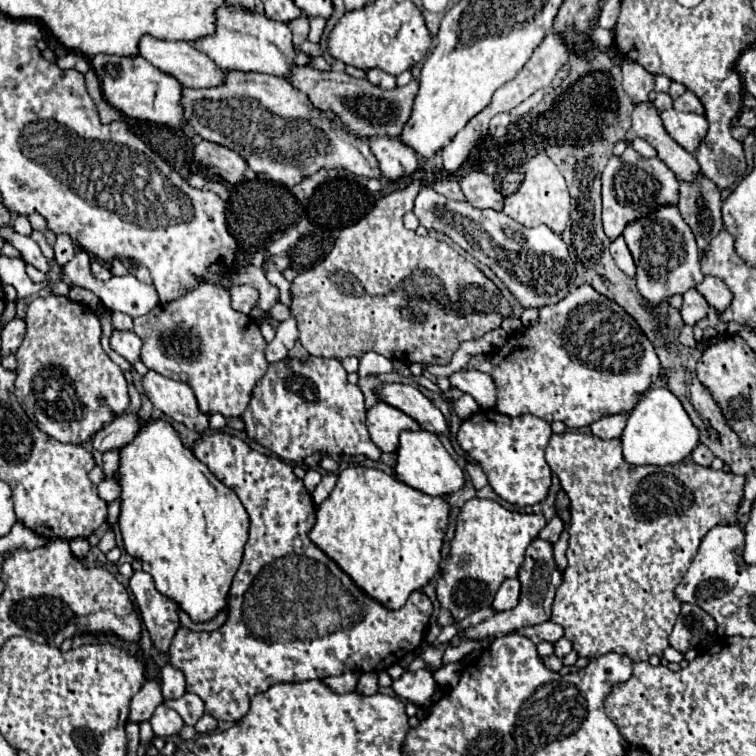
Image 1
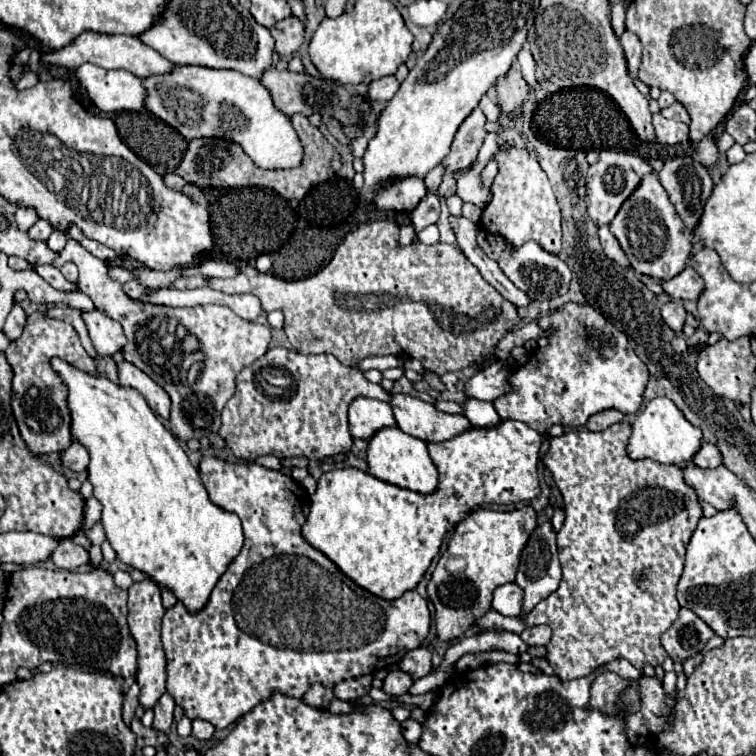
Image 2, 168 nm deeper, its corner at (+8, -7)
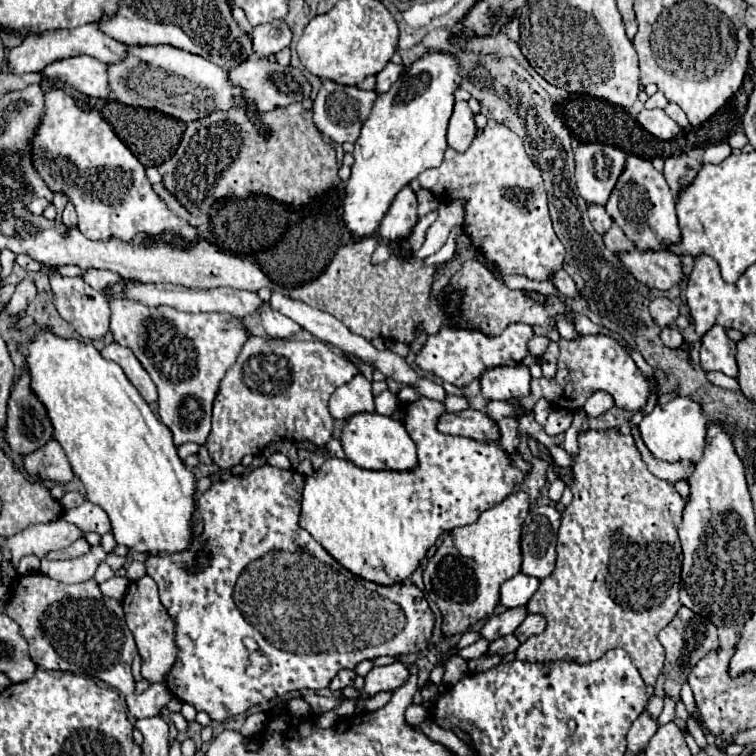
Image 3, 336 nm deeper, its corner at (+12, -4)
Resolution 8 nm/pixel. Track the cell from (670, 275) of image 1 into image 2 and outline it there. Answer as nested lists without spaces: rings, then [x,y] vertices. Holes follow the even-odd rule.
[[[656,173],[644,177],[644,183],[632,193],[632,199],[624,201],[610,223],[610,231],[618,239],[632,269],[638,275],[648,275],[656,281],[668,281],[682,273],[692,255],[692,235],[688,235],[688,229],[676,215]]]

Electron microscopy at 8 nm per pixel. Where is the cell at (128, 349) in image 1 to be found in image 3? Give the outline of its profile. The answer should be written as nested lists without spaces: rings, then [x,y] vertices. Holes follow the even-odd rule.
[[[54,276],[50,284],[60,316],[70,322],[82,338],[104,338],[110,324],[110,308],[104,292],[94,290],[82,278]]]

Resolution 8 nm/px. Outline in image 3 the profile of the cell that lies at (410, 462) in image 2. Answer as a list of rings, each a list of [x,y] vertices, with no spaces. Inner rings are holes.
[[[378,412],[354,414],[346,420],[342,436],[342,450],[346,458],[366,470],[408,470],[416,468],[416,446],[408,436],[406,428],[392,416],[382,416]]]

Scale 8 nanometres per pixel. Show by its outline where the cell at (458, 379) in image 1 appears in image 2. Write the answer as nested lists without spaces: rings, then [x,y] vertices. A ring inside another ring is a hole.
[[[500,361],[490,363],[488,367],[484,367],[480,373],[474,373],[464,383],[466,395],[482,401],[494,401],[496,397],[508,393],[510,391],[508,379],[506,379],[508,371],[510,371],[508,363],[500,363]]]

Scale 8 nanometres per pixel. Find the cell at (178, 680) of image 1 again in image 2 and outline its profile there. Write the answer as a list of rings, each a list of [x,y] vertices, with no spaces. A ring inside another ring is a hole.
[[[164,693],[158,703],[154,705],[154,731],[160,733],[168,733],[170,725],[172,725],[172,713],[174,713],[174,699],[170,693]]]

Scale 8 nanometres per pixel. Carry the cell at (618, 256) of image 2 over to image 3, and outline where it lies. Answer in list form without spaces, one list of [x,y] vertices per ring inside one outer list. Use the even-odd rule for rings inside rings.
[[[588,204],[588,218],[598,234],[604,234],[612,226],[612,218],[606,214],[606,210],[602,206]]]

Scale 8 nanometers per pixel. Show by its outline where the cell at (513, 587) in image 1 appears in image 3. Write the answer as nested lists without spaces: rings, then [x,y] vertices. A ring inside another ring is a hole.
[[[520,572],[520,574],[512,576],[510,580],[506,580],[502,584],[502,588],[500,588],[500,604],[504,608],[522,606],[532,598],[532,594],[538,590],[538,586],[540,586],[538,578]]]

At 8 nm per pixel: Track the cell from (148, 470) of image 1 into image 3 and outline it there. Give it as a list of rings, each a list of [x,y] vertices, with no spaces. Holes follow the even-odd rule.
[[[40,328],[30,342],[18,348],[30,372],[30,388],[44,404],[54,426],[54,438],[64,448],[74,474],[82,480],[88,500],[98,504],[110,518],[114,538],[144,554],[172,554],[192,542],[192,512],[196,476],[176,454],[172,432],[160,424],[150,406],[132,388],[130,380],[116,362],[104,360],[92,342],[56,336],[50,328]]]

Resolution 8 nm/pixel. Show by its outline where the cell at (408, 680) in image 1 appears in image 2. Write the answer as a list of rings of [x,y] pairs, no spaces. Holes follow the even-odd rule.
[[[392,671],[386,679],[384,679],[384,691],[388,695],[394,695],[394,697],[400,697],[400,695],[406,695],[408,689],[412,687],[412,677],[404,671]]]

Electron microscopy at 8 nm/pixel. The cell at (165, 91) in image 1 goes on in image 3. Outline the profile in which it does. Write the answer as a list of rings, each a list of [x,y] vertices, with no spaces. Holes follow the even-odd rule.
[[[70,56],[62,58],[58,62],[48,64],[42,70],[44,76],[56,78],[60,82],[66,82],[74,86],[78,92],[94,98],[108,98],[108,74],[106,64],[92,56]]]

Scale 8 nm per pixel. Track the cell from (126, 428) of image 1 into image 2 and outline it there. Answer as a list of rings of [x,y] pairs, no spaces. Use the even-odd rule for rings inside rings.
[[[74,441],[68,447],[68,451],[62,453],[62,463],[64,463],[64,467],[70,467],[72,471],[84,471],[88,467],[88,463],[90,463],[88,449],[82,443]]]

